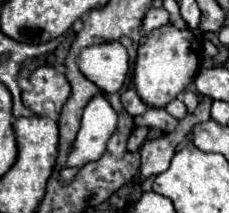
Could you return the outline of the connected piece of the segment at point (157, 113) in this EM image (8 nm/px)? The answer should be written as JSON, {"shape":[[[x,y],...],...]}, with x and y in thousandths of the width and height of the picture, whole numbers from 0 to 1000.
{"shape":[[[651,512],[624,549],[590,559],[590,596],[642,596],[642,606],[686,606],[747,624],[773,596],[773,559],[747,549],[721,512]]]}

